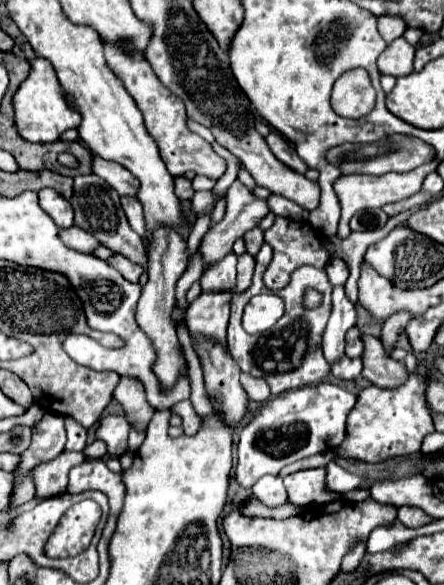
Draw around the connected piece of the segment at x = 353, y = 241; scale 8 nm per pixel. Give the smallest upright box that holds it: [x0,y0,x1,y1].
[325,210,415,302]

